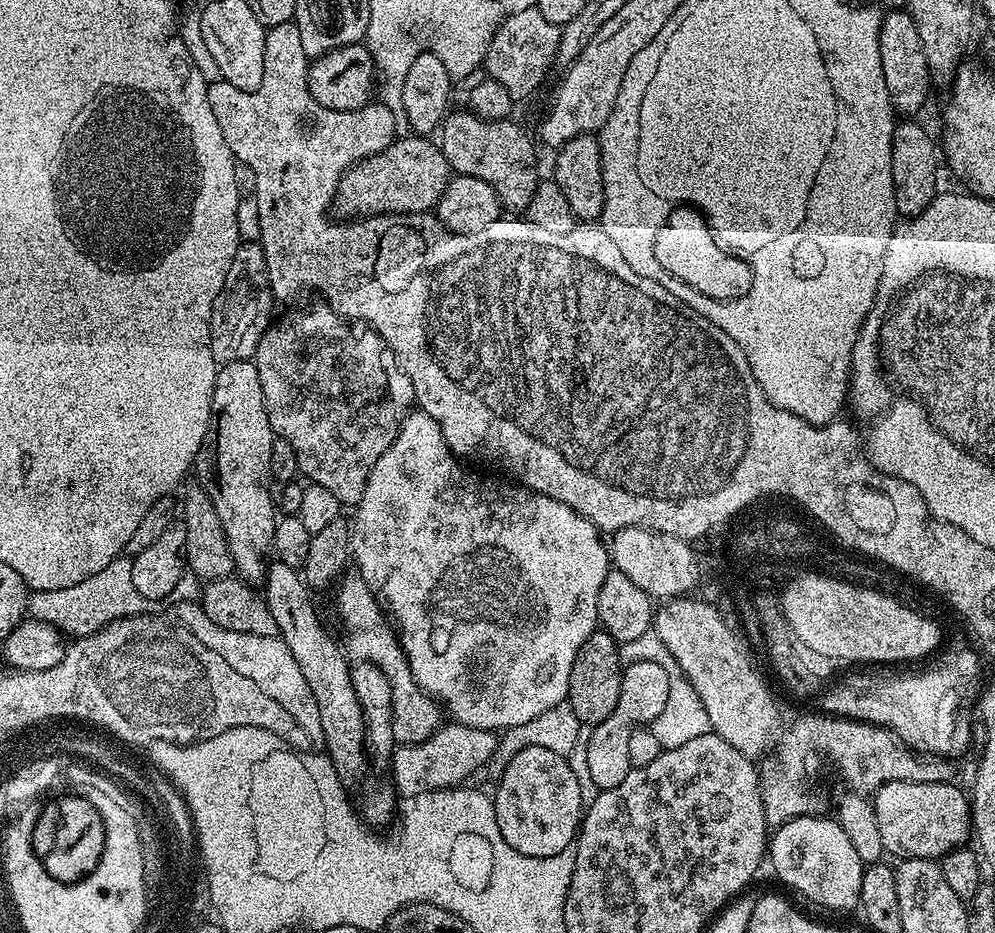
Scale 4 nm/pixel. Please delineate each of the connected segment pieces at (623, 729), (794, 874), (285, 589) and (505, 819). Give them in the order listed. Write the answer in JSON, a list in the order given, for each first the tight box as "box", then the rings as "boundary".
[{"box":[583,660,672,790],"boundary":[[[649,660],[631,661],[624,669],[621,680],[620,698],[612,714],[602,723],[595,725],[592,732],[587,733],[588,745],[583,745],[584,762],[588,766],[588,776],[603,790],[618,786],[622,778],[632,773],[629,743],[631,732],[636,725],[646,726],[655,721],[669,702],[669,692],[672,686],[672,674],[660,663]]]},{"box":[770,814,866,909],"boundary":[[[813,814],[779,825],[770,836],[770,864],[771,860],[777,878],[806,899],[824,908],[855,909],[859,905],[866,865],[858,858],[858,850],[846,838],[839,820]]]},{"box":[262,562,369,782],"boundary":[[[279,562],[267,565],[262,585],[262,595],[268,603],[274,618],[278,635],[294,654],[314,698],[318,702],[318,712],[322,718],[322,732],[326,755],[336,768],[341,781],[348,782],[364,772],[364,763],[369,753],[366,751],[364,715],[354,690],[352,668],[345,649],[336,645],[336,640],[324,629],[320,612],[312,601],[313,589],[304,581],[297,569]]]},{"box":[494,746,586,856],"boundary":[[[528,746],[514,754],[510,764],[506,766],[505,774],[495,785],[494,799],[496,802],[496,817],[502,830],[502,838],[514,850],[527,856],[553,856],[559,852],[569,851],[573,847],[580,831],[582,813],[586,808],[586,796],[580,789],[580,780],[574,769],[568,765],[569,757],[560,755],[545,746]]]}]

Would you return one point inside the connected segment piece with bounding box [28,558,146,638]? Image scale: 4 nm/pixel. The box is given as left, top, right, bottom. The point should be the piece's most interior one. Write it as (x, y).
(81, 610)

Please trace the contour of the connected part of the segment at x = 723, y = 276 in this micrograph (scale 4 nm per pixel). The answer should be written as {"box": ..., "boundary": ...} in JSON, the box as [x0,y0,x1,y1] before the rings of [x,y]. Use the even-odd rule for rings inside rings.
{"box":[654,223,754,300],"boundary":[[[661,223],[658,238],[654,242],[654,255],[658,258],[658,266],[662,266],[662,270],[670,270],[674,278],[682,278],[686,286],[694,286],[694,290],[698,290],[698,294],[706,294],[706,298],[715,300],[742,298],[754,282],[752,267],[748,265],[743,255],[735,256],[732,252],[723,252],[719,239],[708,244],[708,239],[713,235],[711,227],[667,228]],[[668,232],[672,232],[676,240],[668,240]]]}

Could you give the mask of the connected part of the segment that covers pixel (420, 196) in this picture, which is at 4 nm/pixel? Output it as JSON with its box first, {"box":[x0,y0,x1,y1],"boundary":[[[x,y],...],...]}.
{"box":[335,135,450,217],"boundary":[[[401,135],[386,150],[361,160],[345,172],[336,187],[335,207],[353,217],[382,216],[386,212],[427,212],[435,209],[450,179],[443,147],[427,135]]]}

